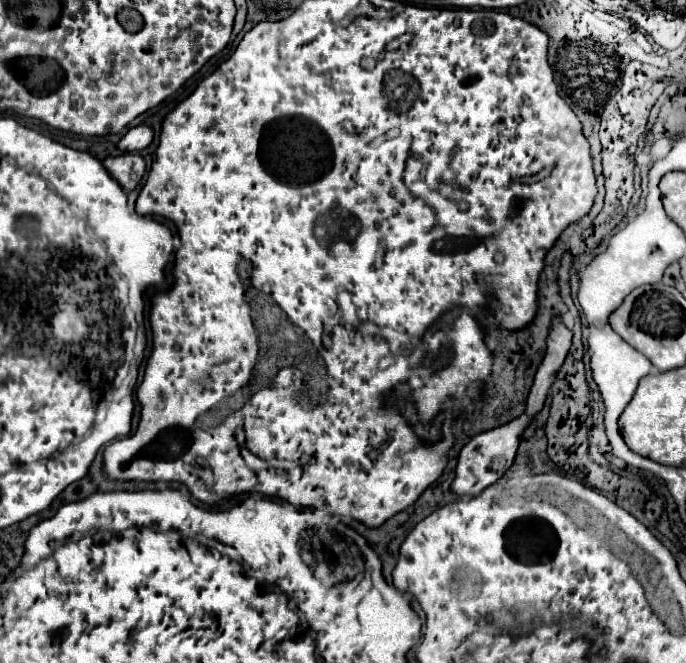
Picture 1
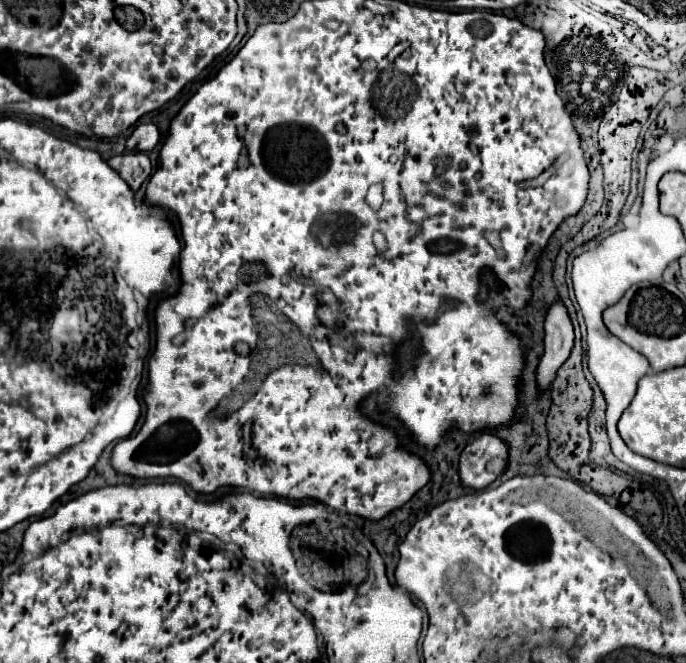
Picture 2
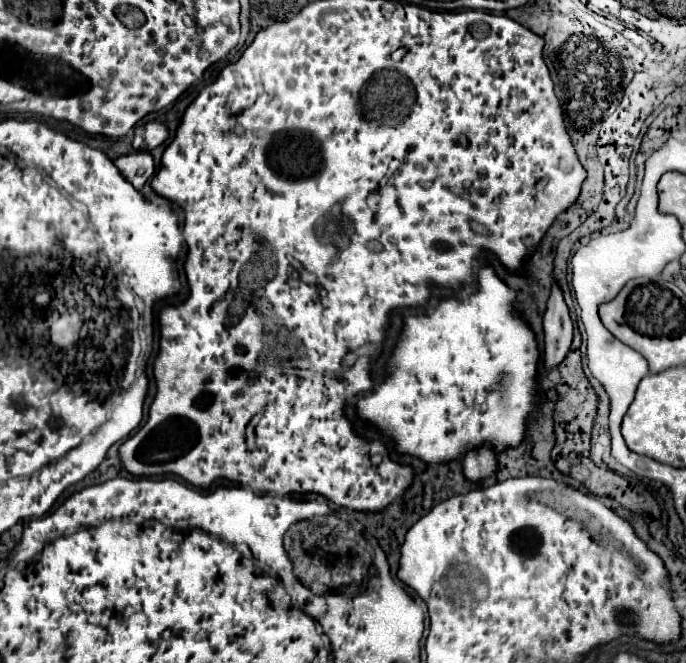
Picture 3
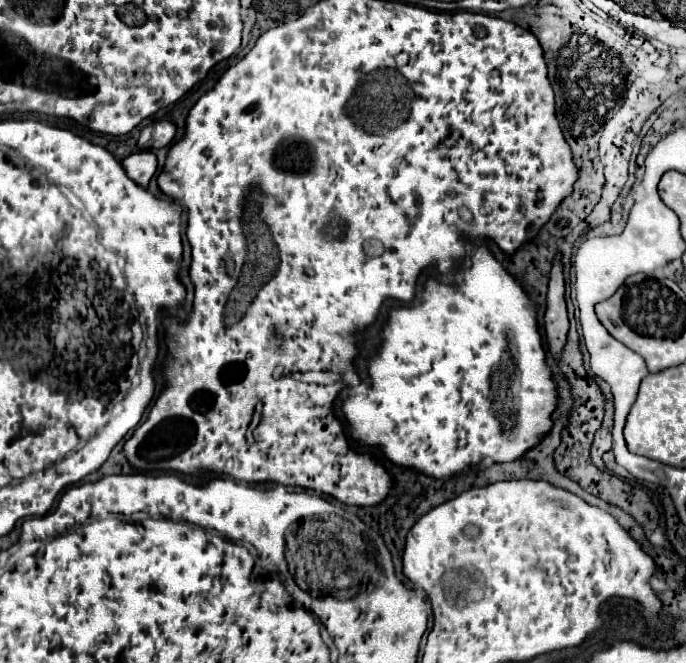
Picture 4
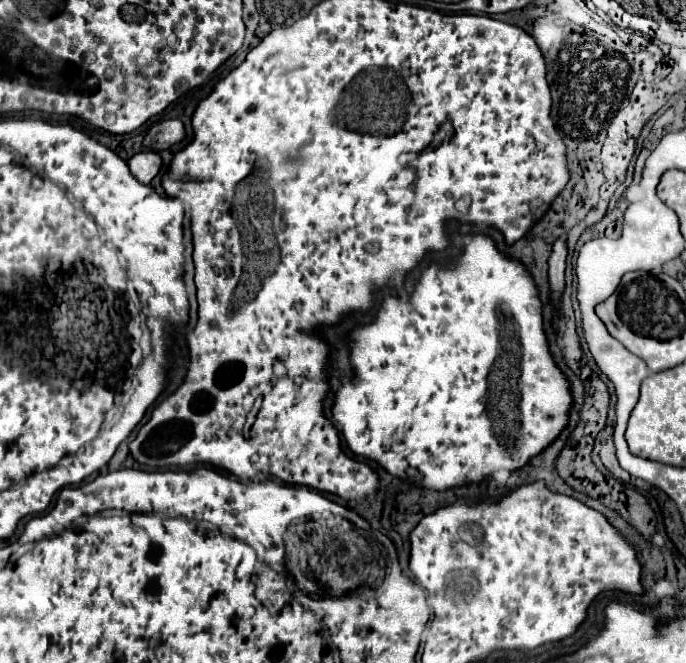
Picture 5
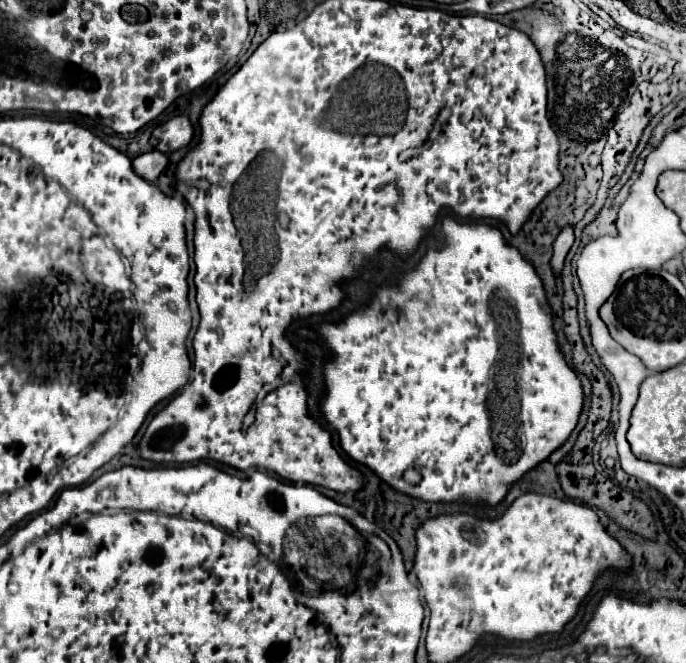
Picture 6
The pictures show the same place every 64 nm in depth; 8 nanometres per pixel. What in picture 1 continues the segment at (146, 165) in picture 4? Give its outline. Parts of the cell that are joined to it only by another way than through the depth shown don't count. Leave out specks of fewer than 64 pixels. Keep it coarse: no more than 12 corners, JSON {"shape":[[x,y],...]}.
{"shape":[[140,154],[106,158],[102,164],[134,190],[148,170]]}

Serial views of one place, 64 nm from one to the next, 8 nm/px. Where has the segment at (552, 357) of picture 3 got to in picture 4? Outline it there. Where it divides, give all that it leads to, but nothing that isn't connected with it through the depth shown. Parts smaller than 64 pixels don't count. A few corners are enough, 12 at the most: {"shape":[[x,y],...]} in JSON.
{"shape":[[562,254],[550,270],[544,316],[550,350],[560,354],[568,334]]}

